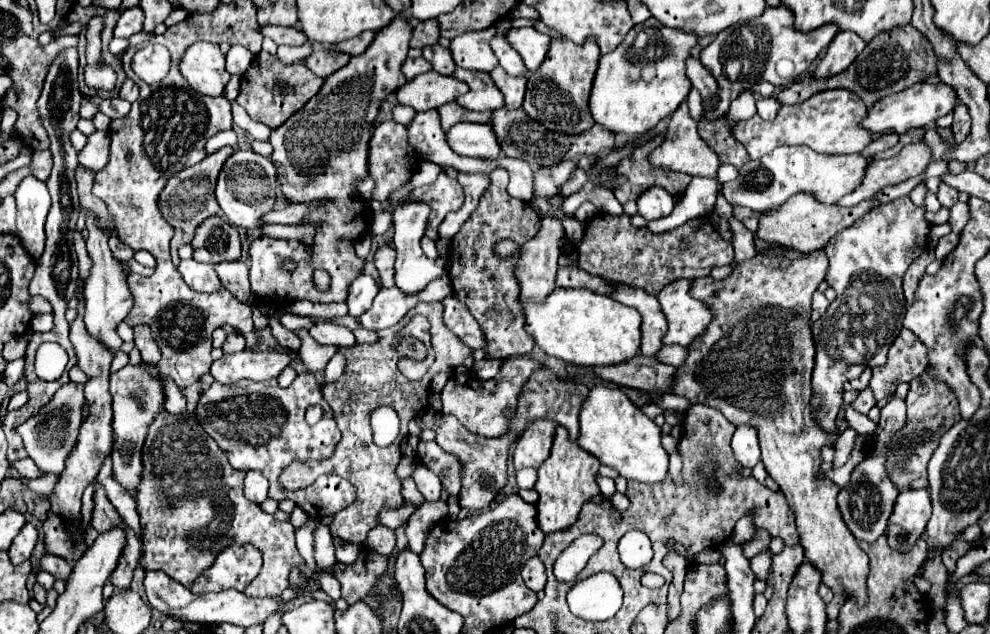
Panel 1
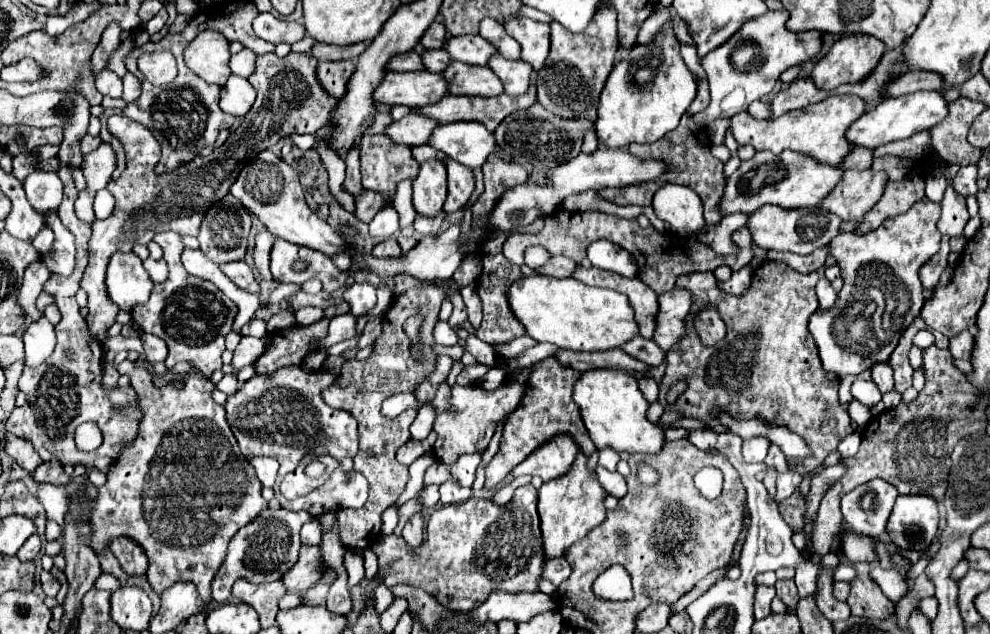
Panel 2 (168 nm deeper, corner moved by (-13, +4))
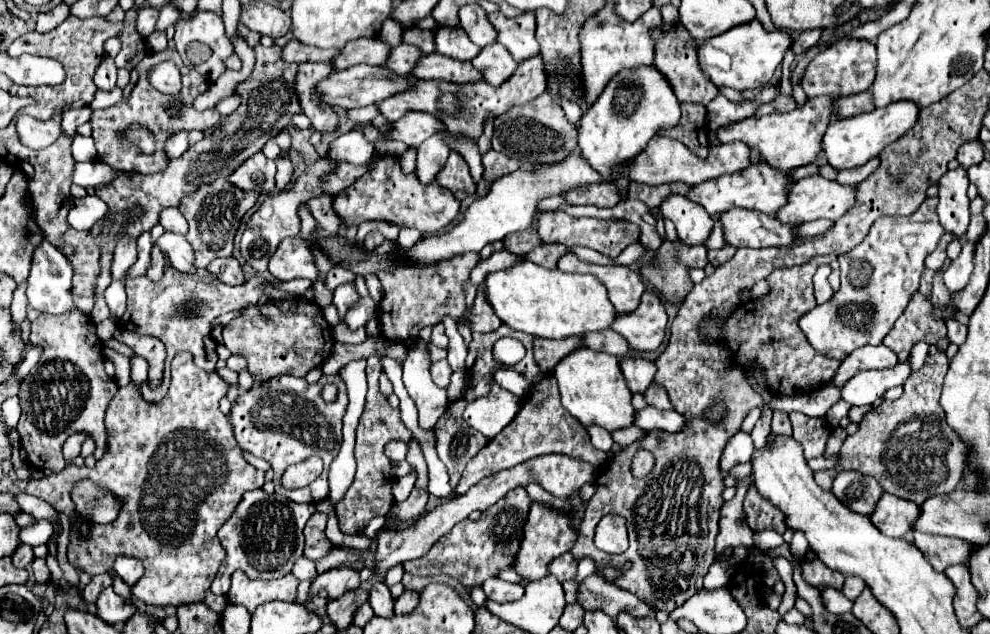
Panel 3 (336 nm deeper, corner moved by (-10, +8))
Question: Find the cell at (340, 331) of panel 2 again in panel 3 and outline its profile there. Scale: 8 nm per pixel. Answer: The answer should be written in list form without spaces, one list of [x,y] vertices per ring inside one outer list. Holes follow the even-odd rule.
[[[359,298],[357,304],[353,304],[347,314],[341,318],[341,322],[349,328],[349,330],[357,330],[361,326],[365,326],[379,310],[379,304],[373,298]]]

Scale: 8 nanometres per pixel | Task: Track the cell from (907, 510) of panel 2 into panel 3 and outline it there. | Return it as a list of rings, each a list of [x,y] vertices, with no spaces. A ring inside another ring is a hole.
[[[883,494],[871,514],[871,522],[885,534],[903,538],[909,530],[913,530],[915,520],[919,518],[919,506],[911,500],[897,498],[893,494]]]

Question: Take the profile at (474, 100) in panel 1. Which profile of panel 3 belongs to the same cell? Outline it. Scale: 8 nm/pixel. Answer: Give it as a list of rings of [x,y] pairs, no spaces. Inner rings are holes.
[[[439,52],[423,56],[413,74],[417,74],[417,78],[421,80],[445,80],[455,84],[483,80],[483,74],[471,62],[451,60],[449,56],[439,56]]]

